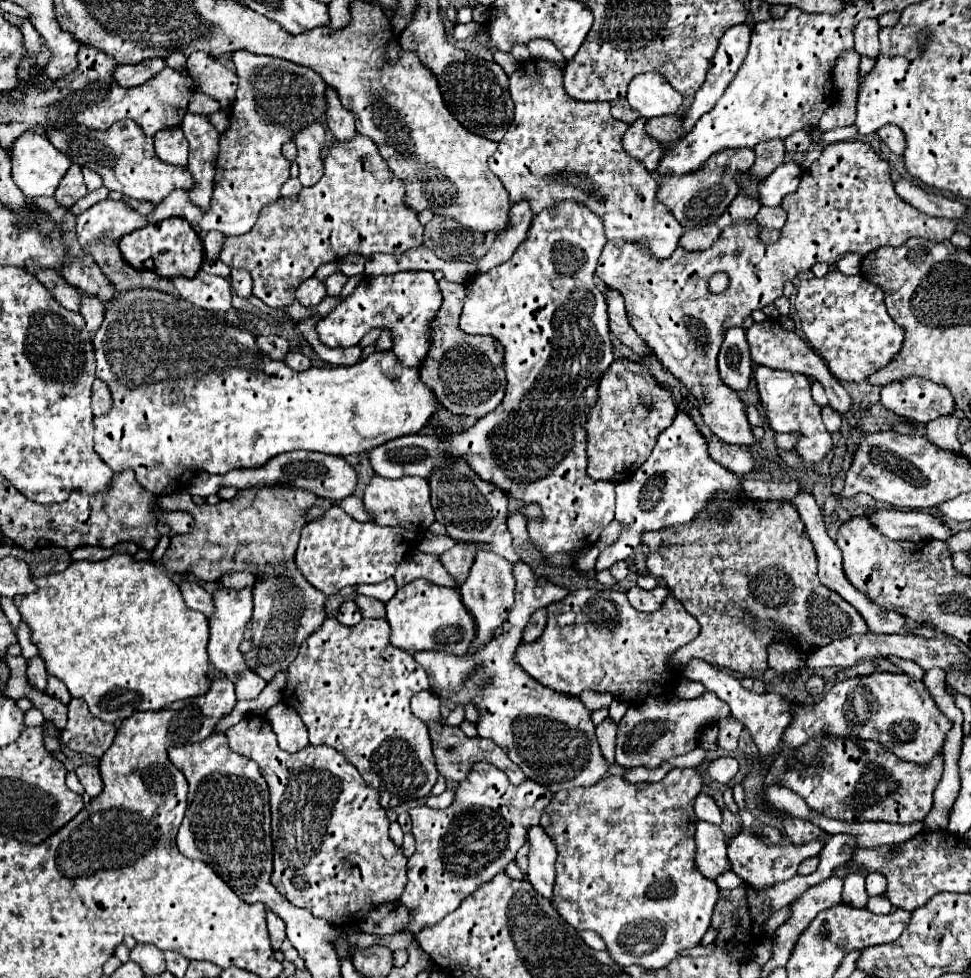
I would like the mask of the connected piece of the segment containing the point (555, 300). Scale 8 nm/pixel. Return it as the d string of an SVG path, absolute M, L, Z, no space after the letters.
M573 199L561 201L533 217L525 241L505 265L491 269L485 275L475 275L465 283L467 297L461 313L461 329L465 333L489 333L503 343L507 373L505 399L495 411L487 413L461 433L417 433L387 441L373 449L371 465L377 475L387 479L399 479L405 475L429 479L431 473L443 467L447 457L459 457L479 479L511 495L517 503L537 503L541 507L541 517L527 519L527 533L545 557L589 549L597 543L601 531L613 521L615 511L615 483L593 481L587 475L585 453L585 417L597 401L601 375L613 363L607 303L605 295L593 281L597 259L605 243L607 237L601 217L589 211L583 203L577 205Z

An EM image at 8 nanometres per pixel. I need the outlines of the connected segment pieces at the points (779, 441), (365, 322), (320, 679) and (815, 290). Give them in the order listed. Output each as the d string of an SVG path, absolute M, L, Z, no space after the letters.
M775 433L775 447L781 451L791 450L798 440L799 433Z
M401 271L393 275L365 277L357 289L317 325L327 347L351 347L371 329L392 332L392 351L406 367L419 367L431 347L431 323L441 307L441 291L431 271Z
M327 617L327 621L301 643L297 659L287 669L287 687L283 691L283 703L291 705L303 719L309 731L309 743L327 745L345 755L361 773L363 781L381 795L379 801L385 809L427 797L439 777L427 725L409 709L411 697L429 689L429 677L425 669L413 661L411 653L391 645L389 635L391 627L387 619L363 619L355 627L347 627Z
M831 269L821 279L801 281L793 305L809 345L825 359L829 371L839 381L861 383L871 373L889 365L901 351L905 331L889 317L883 289L861 275L845 277L841 271Z

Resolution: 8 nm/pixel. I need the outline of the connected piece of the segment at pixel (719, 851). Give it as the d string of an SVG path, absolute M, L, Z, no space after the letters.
M699 821L695 831L695 845L697 845L695 863L705 877L715 879L719 873L731 867L727 861L727 841L721 827L707 821Z

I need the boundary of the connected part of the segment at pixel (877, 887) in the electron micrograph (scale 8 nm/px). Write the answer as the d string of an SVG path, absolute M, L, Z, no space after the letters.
M878 872L869 873L866 876L865 887L870 897L882 895L886 891L887 880L883 875Z

